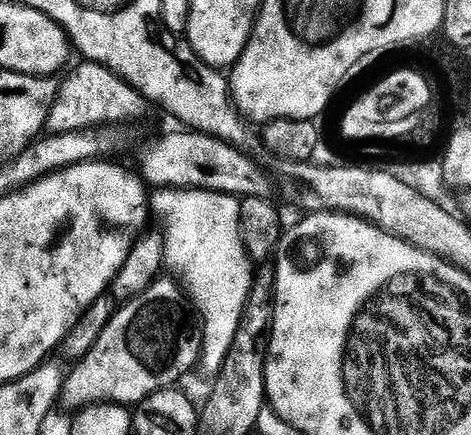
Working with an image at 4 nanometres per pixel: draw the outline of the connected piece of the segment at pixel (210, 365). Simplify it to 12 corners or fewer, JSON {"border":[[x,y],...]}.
{"border":[[162,195],[164,262],[203,322],[199,371],[230,359],[254,281],[241,204]]}

